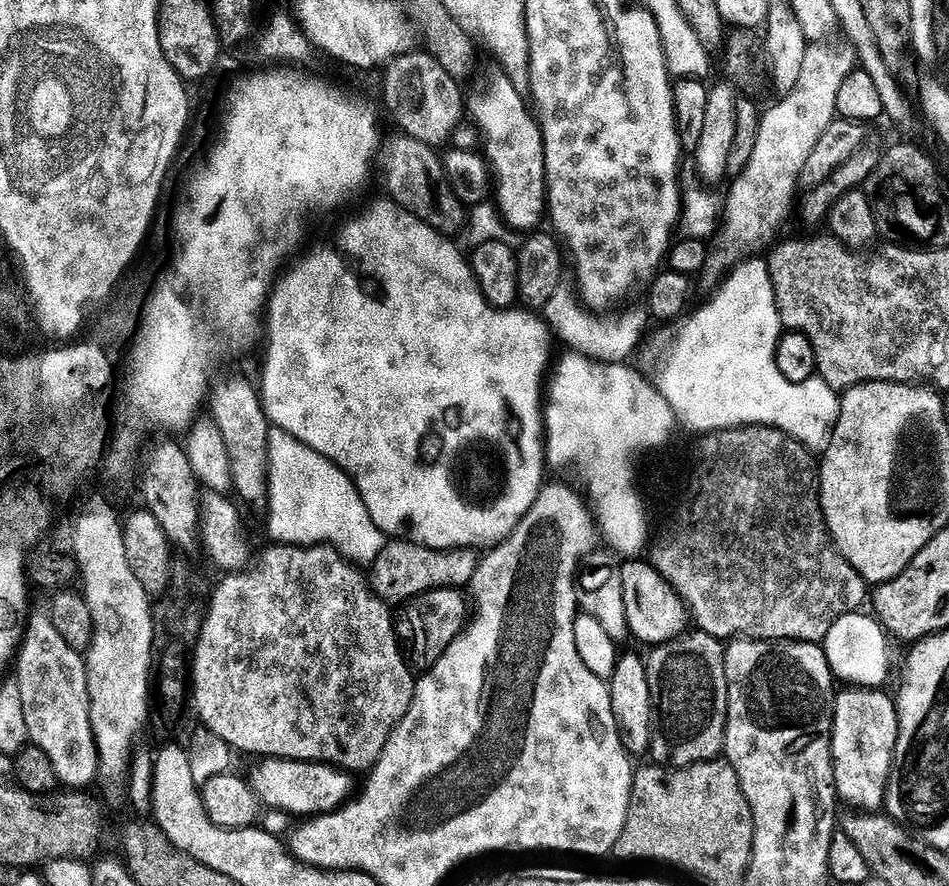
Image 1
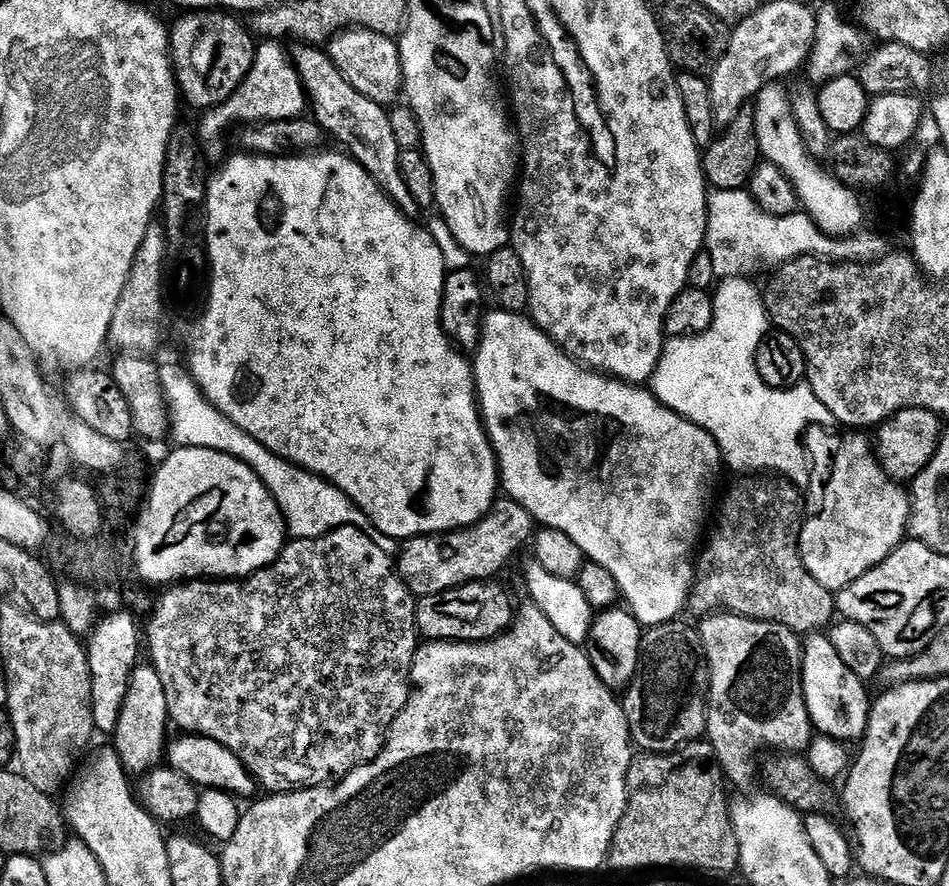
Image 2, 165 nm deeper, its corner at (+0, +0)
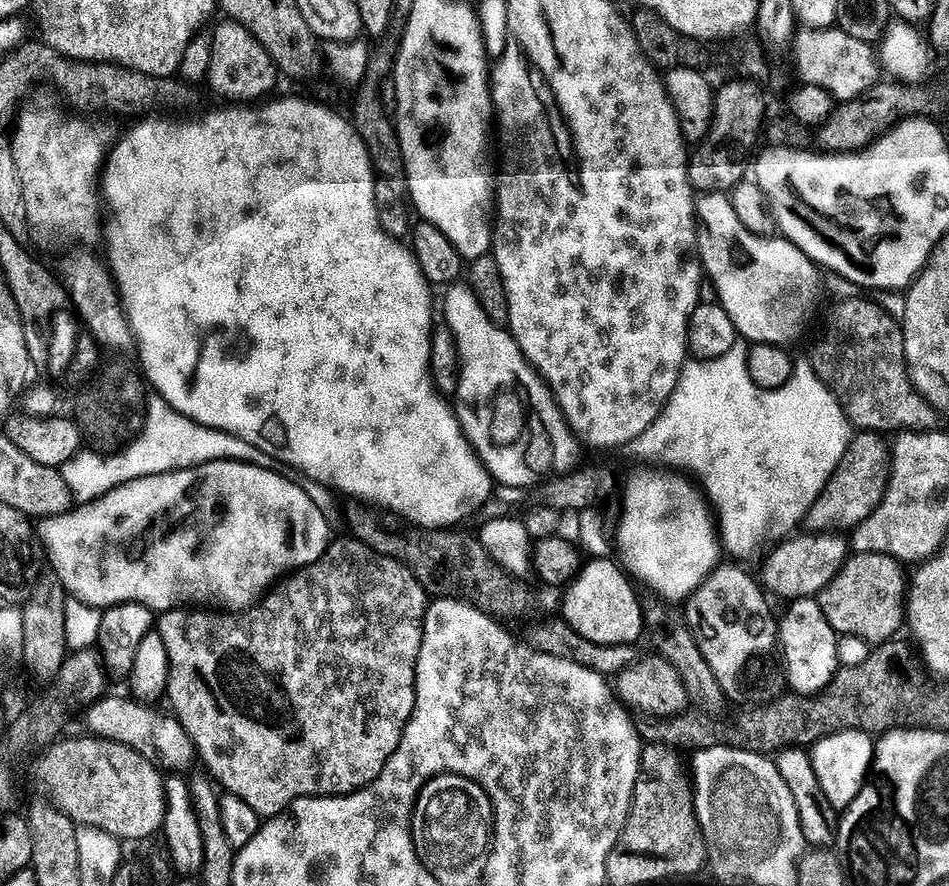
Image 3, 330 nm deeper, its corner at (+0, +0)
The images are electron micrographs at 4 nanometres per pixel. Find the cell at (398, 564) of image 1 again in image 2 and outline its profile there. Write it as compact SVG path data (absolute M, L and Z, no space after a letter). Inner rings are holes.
M502 498L487 516L468 529L413 537L407 541L401 556L398 556L397 571L414 596L437 596L440 592L471 581L497 577L510 558L533 539L535 532L536 523L531 514L515 500Z

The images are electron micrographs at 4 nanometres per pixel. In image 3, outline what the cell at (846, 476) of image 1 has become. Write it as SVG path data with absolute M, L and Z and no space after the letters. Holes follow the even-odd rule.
M807 534L796 536L772 552L764 564L762 584L773 597L781 596L784 602L819 597L825 586L838 575L845 563L844 544L836 534Z

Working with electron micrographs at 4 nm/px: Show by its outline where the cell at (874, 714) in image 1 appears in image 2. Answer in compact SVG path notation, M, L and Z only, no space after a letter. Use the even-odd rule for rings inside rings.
M812 634L802 644L802 675L804 677L804 701L812 716L813 729L821 737L841 742L863 741L868 730L868 719L873 701L868 700L868 687L834 650L831 639L824 634ZM808 640L808 641L807 641Z

